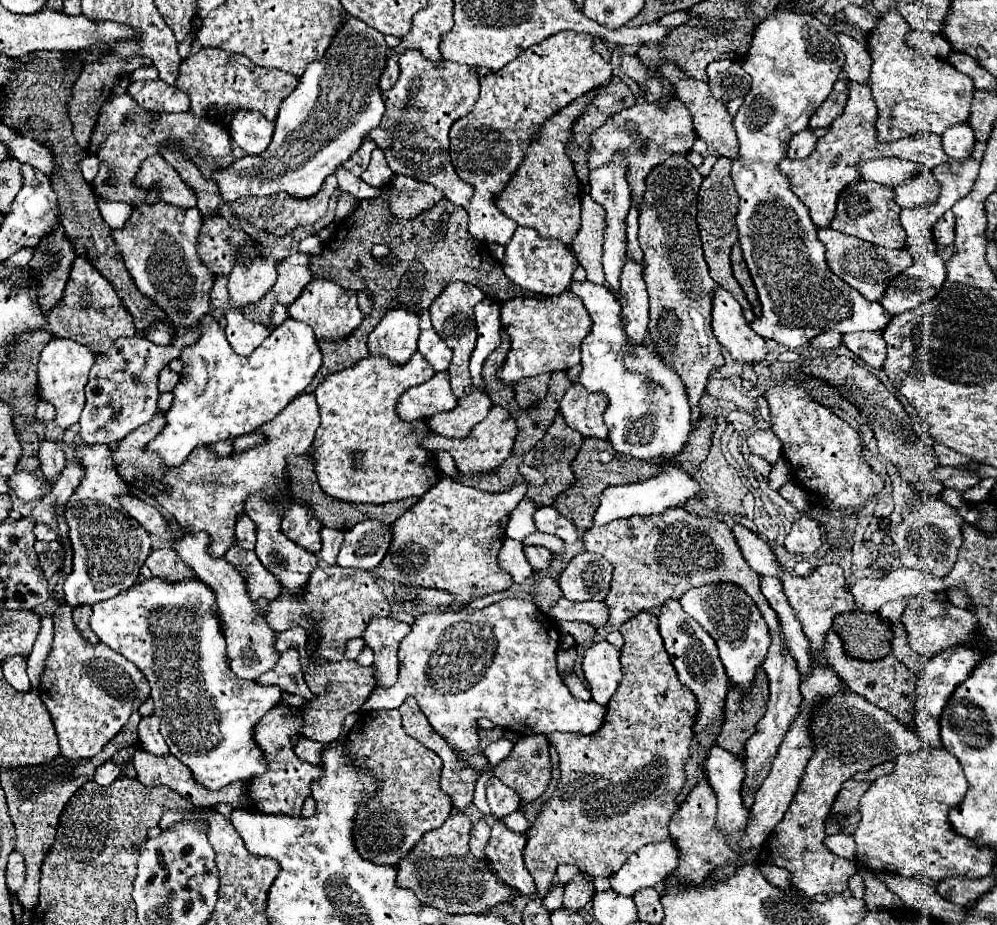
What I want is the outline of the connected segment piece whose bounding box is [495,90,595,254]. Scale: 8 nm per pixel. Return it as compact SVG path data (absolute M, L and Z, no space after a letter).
M589 90L587 94L579 96L577 100L555 112L551 118L547 118L535 138L529 142L521 166L505 184L505 188L495 196L495 206L505 212L507 218L515 220L519 226L535 228L537 234L543 238L555 238L563 242L571 254L575 254L573 238L581 228L579 214L583 186L575 176L571 158L567 156L567 142L573 136L573 124L581 118L593 98L595 92Z

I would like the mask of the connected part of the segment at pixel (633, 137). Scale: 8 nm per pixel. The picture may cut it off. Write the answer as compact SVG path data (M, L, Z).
M679 100L671 102L669 106L661 108L649 102L643 104L635 104L633 108L621 110L617 112L613 118L609 118L593 136L591 136L591 146L593 152L589 156L589 168L597 168L605 162L611 160L611 156L617 150L623 150L629 156L629 172L627 172L627 180L631 184L631 196L633 200L639 204L645 192L645 176L649 174L649 170L657 164L661 164L661 160L665 160L669 154L677 152L677 154L687 154L689 148L695 142L695 132L693 132L693 120L689 110L685 108L685 104L681 104Z

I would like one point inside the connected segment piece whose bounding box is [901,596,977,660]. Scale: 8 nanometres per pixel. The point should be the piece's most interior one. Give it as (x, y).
(928, 637)

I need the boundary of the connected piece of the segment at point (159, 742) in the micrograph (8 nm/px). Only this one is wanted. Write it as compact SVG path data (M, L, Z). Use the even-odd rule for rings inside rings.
M155 714L143 716L137 732L139 732L141 746L145 746L145 750L149 750L151 754L165 754L167 752L167 744L163 740L163 736L159 734L159 720Z

